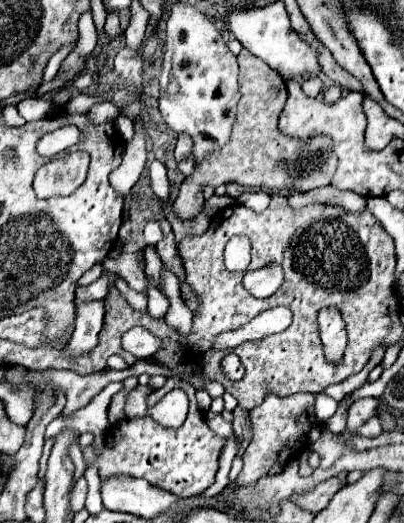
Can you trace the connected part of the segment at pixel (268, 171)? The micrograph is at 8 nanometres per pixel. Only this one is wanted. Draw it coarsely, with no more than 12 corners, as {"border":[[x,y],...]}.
{"border":[[246,49],[232,137],[172,203],[200,215],[204,185],[304,193],[330,185],[330,137],[286,137],[284,79]]}

